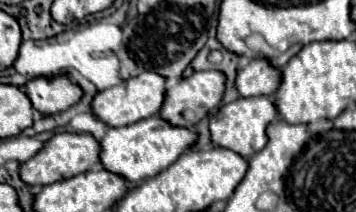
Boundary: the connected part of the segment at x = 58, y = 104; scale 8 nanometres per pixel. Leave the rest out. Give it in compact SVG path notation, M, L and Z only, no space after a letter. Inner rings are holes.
M56 75L56 77L36 77L28 81L26 95L30 97L34 109L46 115L54 115L78 103L84 91L68 75Z

